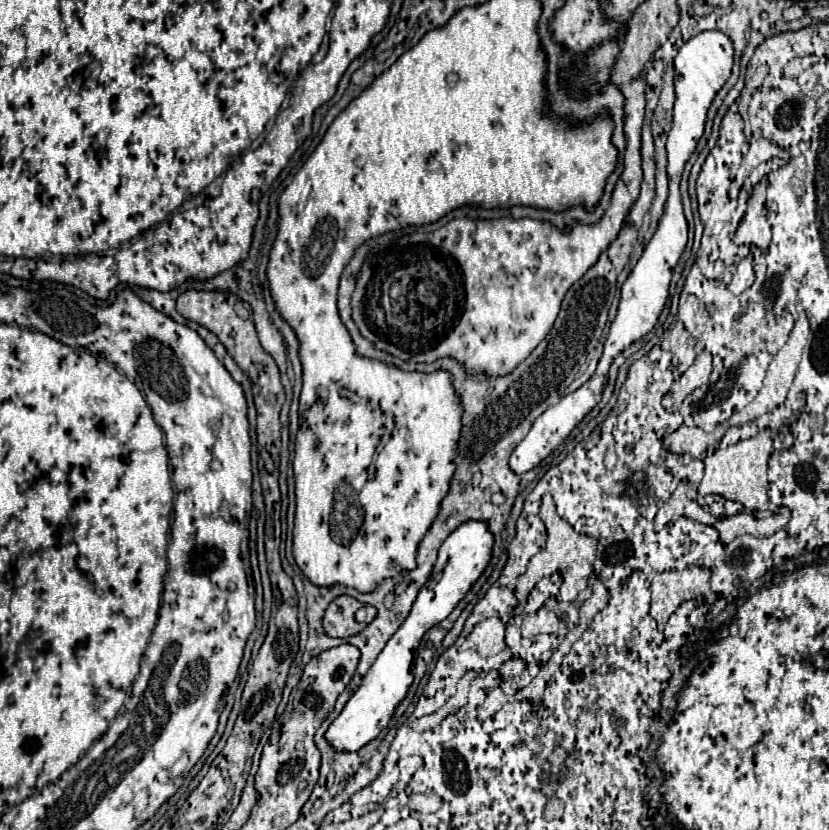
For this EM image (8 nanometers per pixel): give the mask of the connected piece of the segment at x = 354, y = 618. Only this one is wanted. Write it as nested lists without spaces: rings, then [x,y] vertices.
[[[341,595],[327,607],[323,627],[329,637],[351,637],[363,631],[375,617],[375,607],[363,605],[349,595]]]

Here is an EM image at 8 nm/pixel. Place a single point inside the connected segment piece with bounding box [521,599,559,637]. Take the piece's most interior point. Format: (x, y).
(545, 621)

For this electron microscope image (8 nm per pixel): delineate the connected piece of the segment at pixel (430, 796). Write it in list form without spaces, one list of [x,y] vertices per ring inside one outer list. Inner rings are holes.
[[[434,793],[412,794],[408,801],[410,809],[418,812],[436,812],[442,806],[442,799]]]

